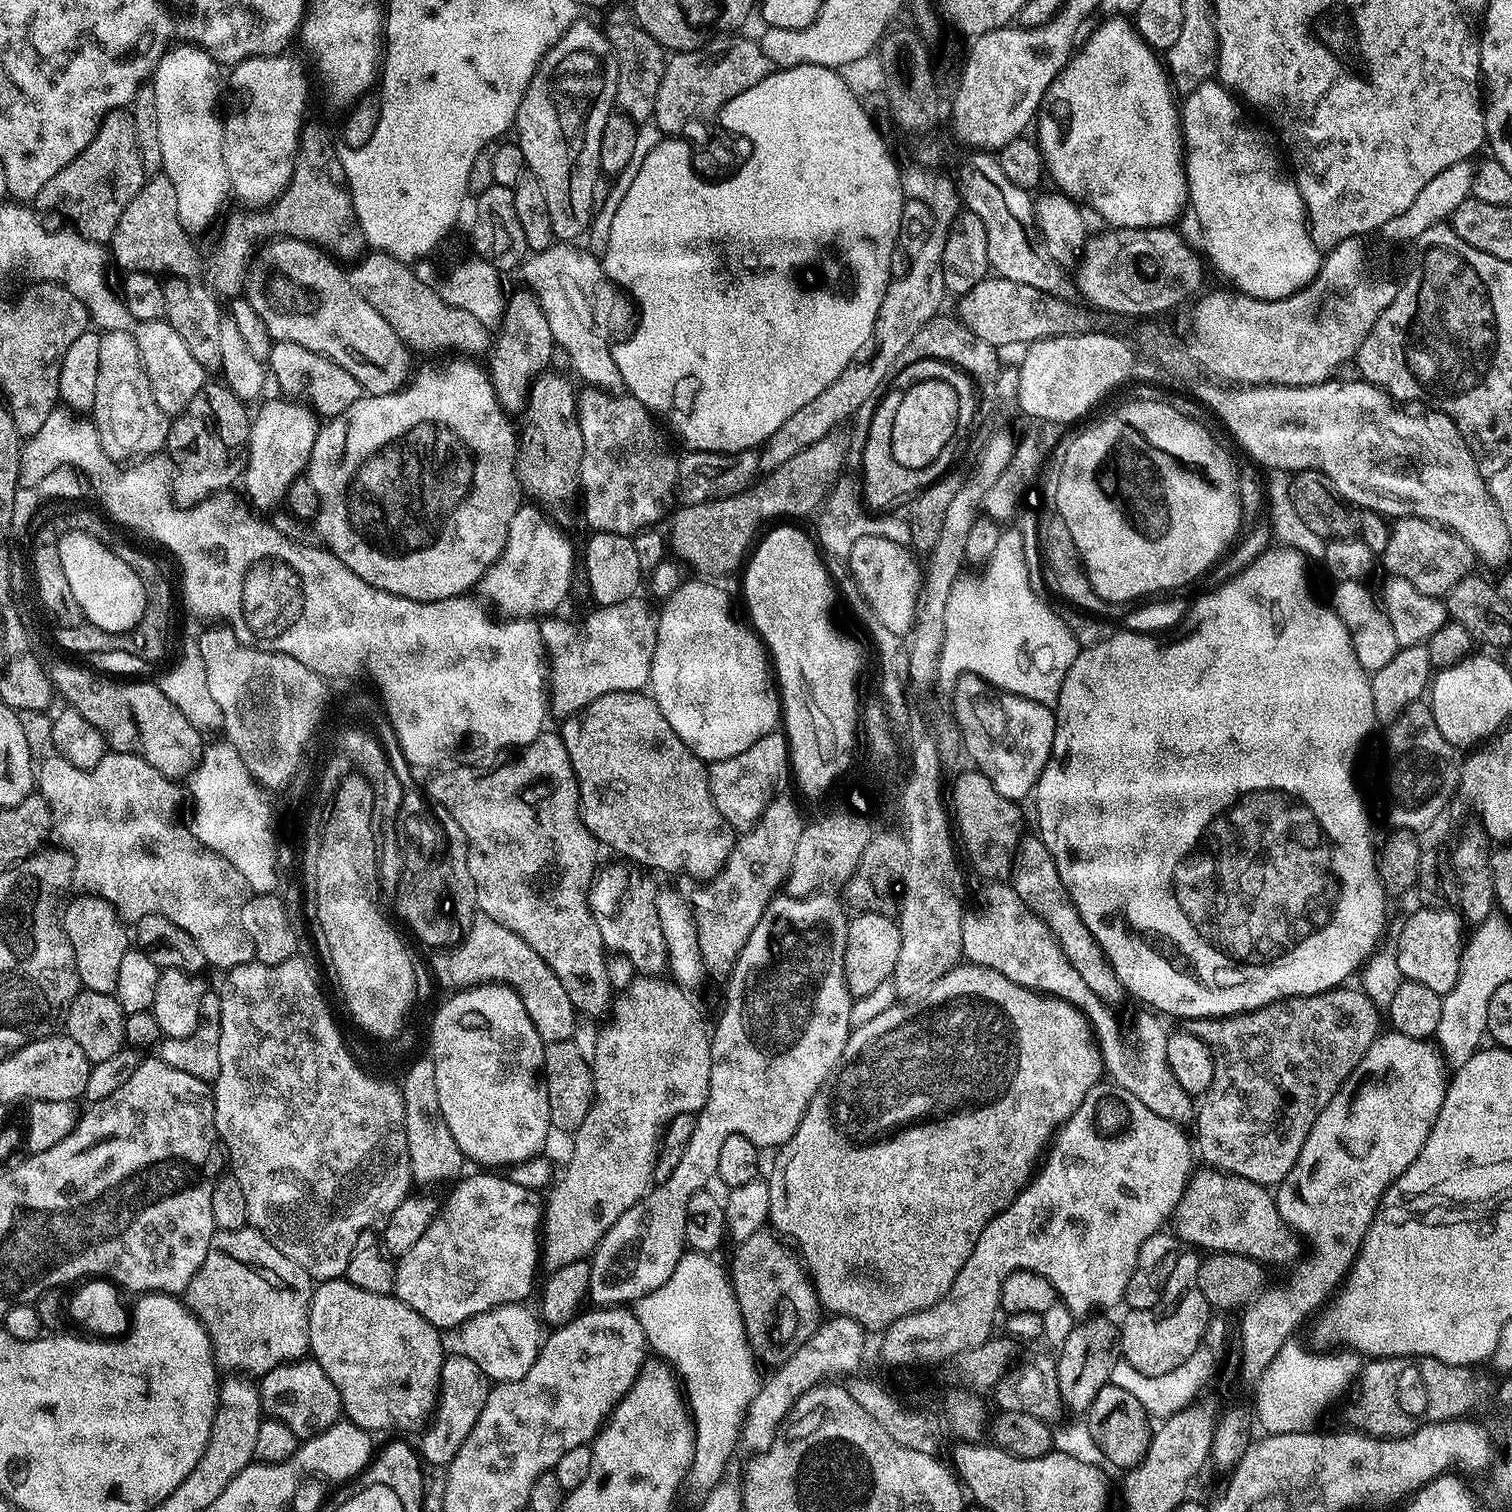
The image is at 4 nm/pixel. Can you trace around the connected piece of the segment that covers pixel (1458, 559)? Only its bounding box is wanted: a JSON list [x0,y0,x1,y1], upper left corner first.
[1380,516,1476,597]

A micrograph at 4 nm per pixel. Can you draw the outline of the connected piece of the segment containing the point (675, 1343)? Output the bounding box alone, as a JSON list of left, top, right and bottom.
[634,1250,762,1496]

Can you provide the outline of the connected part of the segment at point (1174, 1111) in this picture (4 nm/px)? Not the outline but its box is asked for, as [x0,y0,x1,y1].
[962,882,1194,1125]

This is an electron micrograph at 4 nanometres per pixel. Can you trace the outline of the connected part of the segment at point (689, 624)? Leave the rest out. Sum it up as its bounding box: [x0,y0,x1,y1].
[650,578,782,762]

